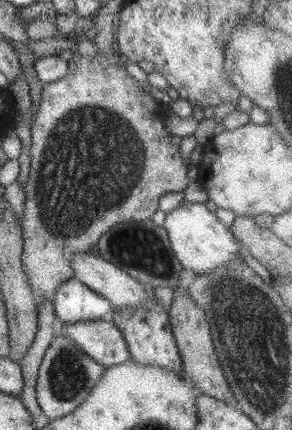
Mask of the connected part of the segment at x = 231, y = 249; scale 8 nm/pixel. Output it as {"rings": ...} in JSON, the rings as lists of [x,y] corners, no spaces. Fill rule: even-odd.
{"rings":[[[181,202],[179,206],[166,214],[163,228],[175,258],[183,269],[191,270],[195,275],[211,272],[225,263],[242,259],[240,252],[237,252],[235,238],[230,234],[230,228],[221,224],[204,204]]]}

